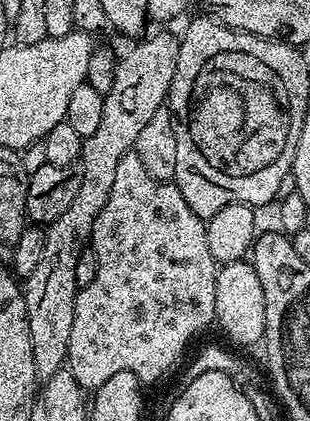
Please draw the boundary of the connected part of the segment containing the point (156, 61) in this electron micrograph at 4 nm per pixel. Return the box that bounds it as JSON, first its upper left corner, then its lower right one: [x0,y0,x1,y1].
[24,35,179,381]

